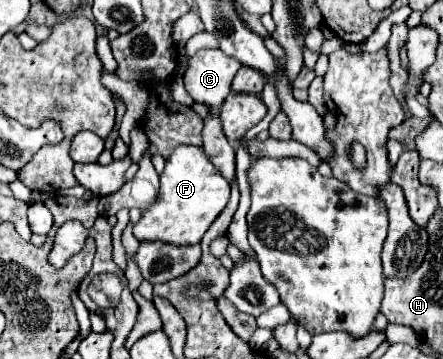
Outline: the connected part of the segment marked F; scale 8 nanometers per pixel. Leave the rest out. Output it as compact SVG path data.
M178 146L172 152L172 156L166 160L166 168L160 174L158 198L148 210L144 210L140 222L134 226L134 236L140 242L162 240L162 242L170 242L170 244L178 244L178 246L196 244L202 240L202 236L206 234L210 224L224 210L224 206L228 204L228 198L230 198L230 184L228 184L228 180L222 178L222 174L216 170L216 166L212 166L212 162L208 162L208 158L204 158L204 148L202 146Z

